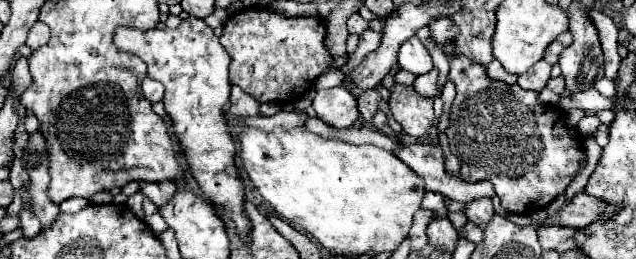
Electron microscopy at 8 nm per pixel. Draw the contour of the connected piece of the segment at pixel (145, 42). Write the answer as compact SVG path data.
M190 16L176 30L164 28L164 30L142 32L142 30L134 30L134 28L118 28L114 42L120 50L140 56L148 66L148 76L152 80L158 80L164 86L164 98L162 98L164 110L172 120L172 130L180 140L180 148L184 152L184 158L190 166L190 172L192 172L196 184L200 186L204 196L216 206L216 210L222 210L224 216L228 216L236 224L238 236L242 236L242 240L248 240L250 238L250 220L244 212L244 202L246 202L244 200L244 184L242 184L238 168L234 164L236 146L234 146L234 140L226 126L226 112L230 108L230 82L228 82L230 56L222 48L220 40L214 36L212 28L206 26L204 20Z

